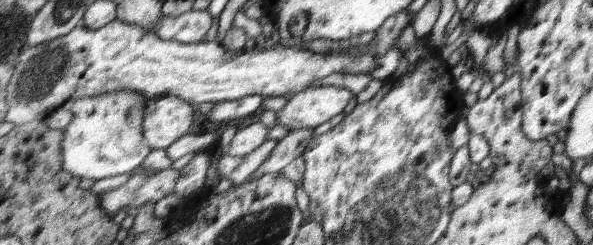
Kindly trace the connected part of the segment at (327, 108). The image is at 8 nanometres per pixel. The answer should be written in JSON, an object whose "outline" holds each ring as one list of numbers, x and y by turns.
{"outline":[[317,86,302,90,300,93,288,96,288,101,281,111,277,112,277,124,285,125,291,130,315,128,332,119,345,110,346,104,356,92,335,86]]}

